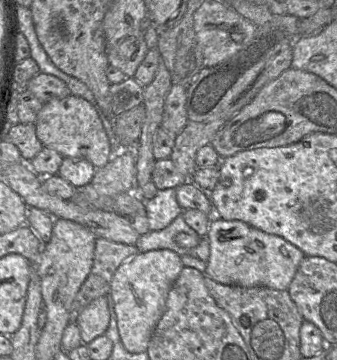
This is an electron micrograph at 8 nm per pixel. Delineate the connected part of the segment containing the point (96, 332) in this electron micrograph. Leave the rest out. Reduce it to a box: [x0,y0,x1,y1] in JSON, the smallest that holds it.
[76,296,110,344]

